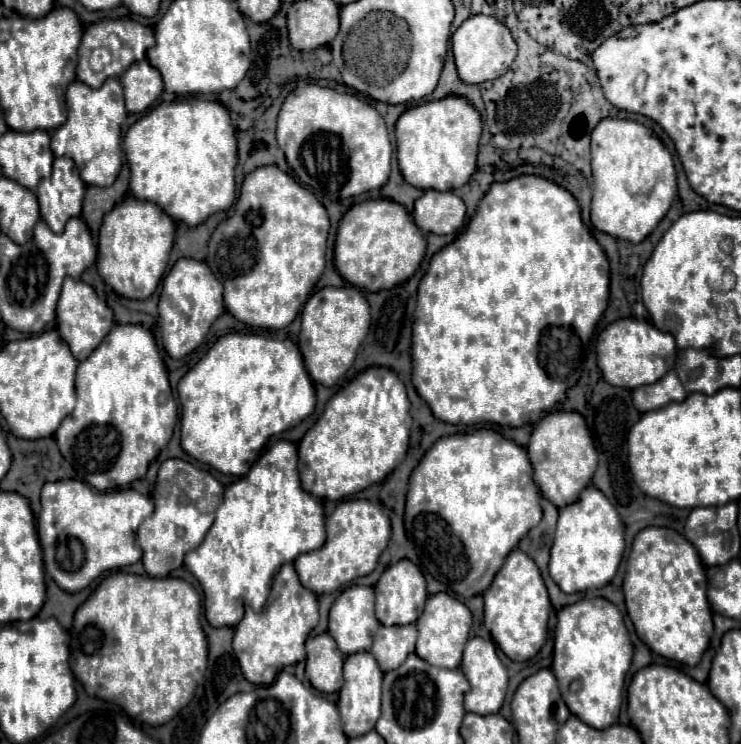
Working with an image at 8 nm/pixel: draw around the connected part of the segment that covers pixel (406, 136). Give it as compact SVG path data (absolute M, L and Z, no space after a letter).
M449 95L407 109L395 125L395 137L399 169L409 185L423 191L453 191L463 187L475 173L481 117L465 97Z

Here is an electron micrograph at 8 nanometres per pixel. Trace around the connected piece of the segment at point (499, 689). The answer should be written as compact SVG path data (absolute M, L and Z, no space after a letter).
M473 637L467 641L461 661L461 671L465 673L471 689L465 695L465 711L477 713L477 715L491 715L497 713L503 705L505 693L507 693L507 669L497 657L497 647L489 639Z

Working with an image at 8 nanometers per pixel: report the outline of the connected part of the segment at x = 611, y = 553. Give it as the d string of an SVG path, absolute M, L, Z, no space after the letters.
M589 485L581 493L579 503L563 507L559 511L557 531L549 559L549 573L559 585L559 589L563 593L577 593L587 589L601 589L611 583L625 551L623 531L625 527L617 509L593 485Z

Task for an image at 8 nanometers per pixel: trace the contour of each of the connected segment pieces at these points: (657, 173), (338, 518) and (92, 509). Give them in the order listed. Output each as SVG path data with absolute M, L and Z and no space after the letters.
M603 119L591 135L591 167L592 225L615 239L641 243L665 217L677 195L671 153L645 125L627 119Z
M367 499L341 501L335 507L335 511L327 517L325 527L327 527L327 543L321 549L309 551L295 559L295 571L303 587L313 591L315 595L333 593L341 589L345 583L369 575L375 569L377 559L387 547L391 535L391 523L385 511Z
M75 479L45 483L41 491L37 533L47 575L59 589L77 593L91 585L101 573L137 563L143 555L135 541L137 527L151 513L153 501L135 489L101 493Z

